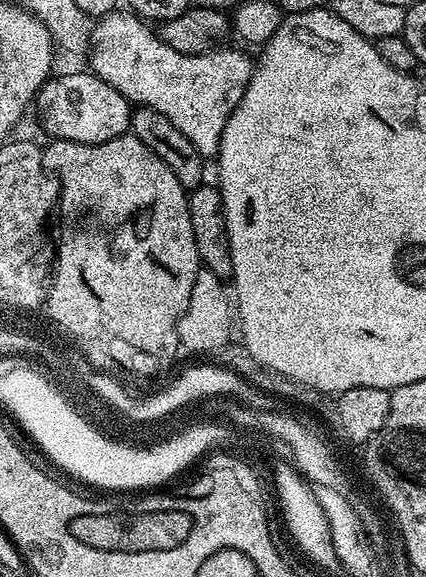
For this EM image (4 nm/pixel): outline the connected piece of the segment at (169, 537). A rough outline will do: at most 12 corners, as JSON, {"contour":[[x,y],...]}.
{"contour":[[181,507],[92,511],[70,523],[93,551],[170,551],[189,539]]}

